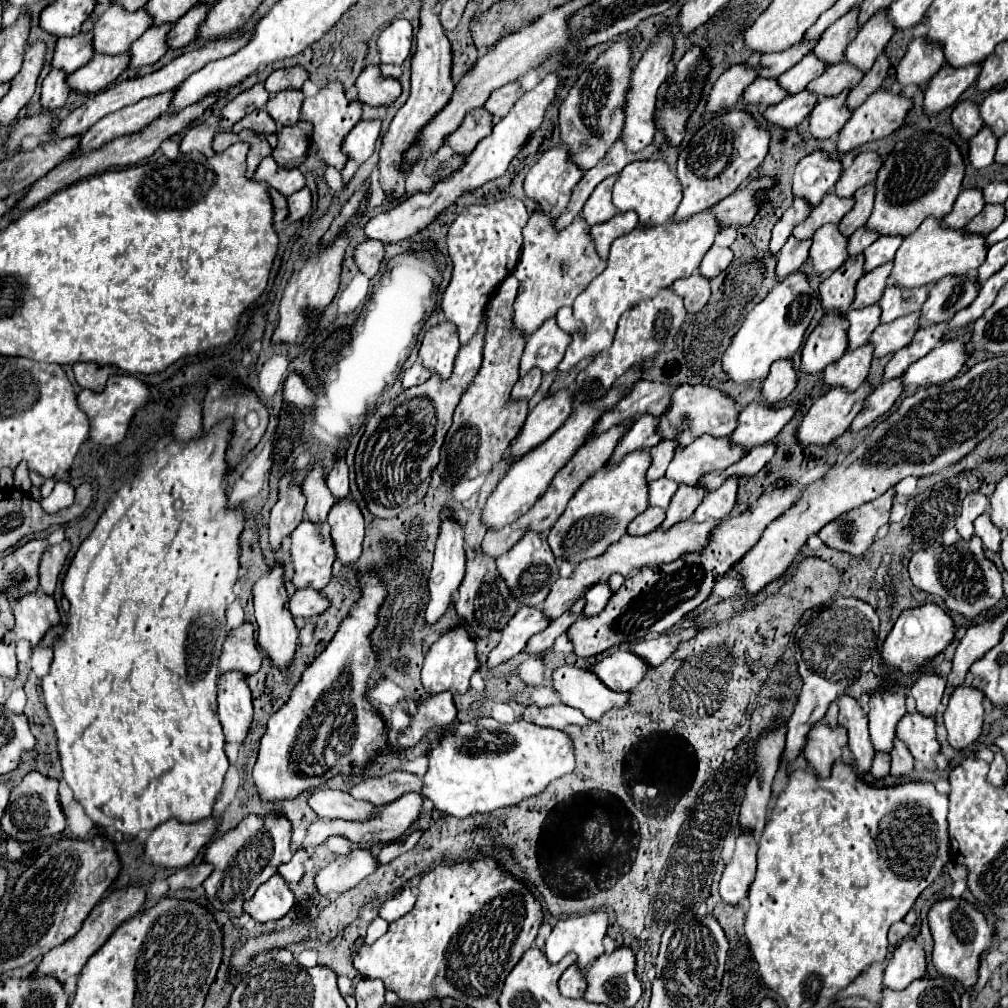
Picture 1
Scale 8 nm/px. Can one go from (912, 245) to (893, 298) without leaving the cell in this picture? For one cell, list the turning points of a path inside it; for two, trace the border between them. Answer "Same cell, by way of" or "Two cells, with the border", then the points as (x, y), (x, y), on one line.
Two cells, with the border (887, 284), (898, 286), (905, 290), (921, 286), (928, 287)

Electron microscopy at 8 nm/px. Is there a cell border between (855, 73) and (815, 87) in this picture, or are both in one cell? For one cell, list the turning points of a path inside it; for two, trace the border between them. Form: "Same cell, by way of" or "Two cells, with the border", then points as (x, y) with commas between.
Same cell, by way of (835, 84)

